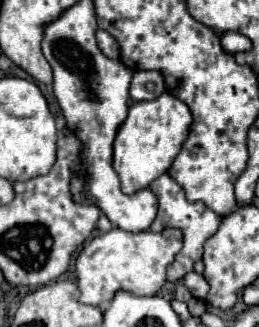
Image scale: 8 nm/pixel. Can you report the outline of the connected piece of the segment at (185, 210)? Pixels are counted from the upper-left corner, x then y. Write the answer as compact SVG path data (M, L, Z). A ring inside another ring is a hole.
M164 173L164 175L160 175L156 181L152 181L150 189L152 189L152 191L156 193L156 197L158 197L158 215L156 215L154 223L152 223L152 231L162 231L162 229L166 229L166 227L176 227L176 229L180 229L180 231L184 233L184 247L182 247L182 251L178 253L178 257L174 259L174 263L172 263L170 269L168 269L168 281L170 281L170 283L176 283L176 281L182 279L186 273L190 273L190 271L192 271L192 265L202 257L202 247L204 247L206 239L210 239L210 237L218 231L222 217L216 215L216 213L214 213L210 207L206 207L202 201L196 201L196 203L186 201L184 189L182 189L168 173Z

